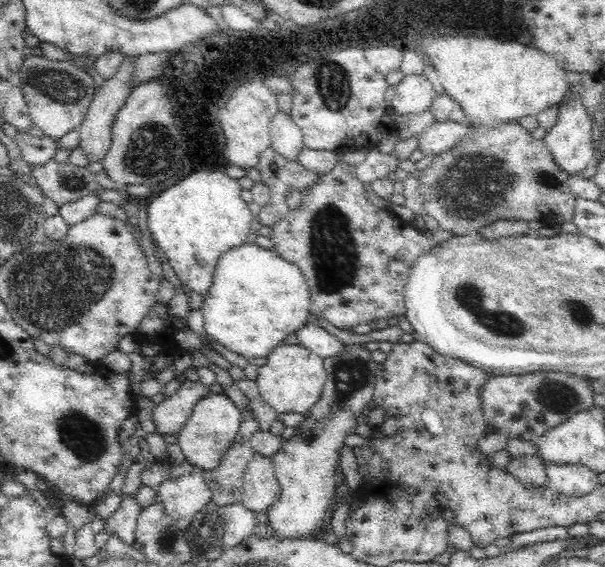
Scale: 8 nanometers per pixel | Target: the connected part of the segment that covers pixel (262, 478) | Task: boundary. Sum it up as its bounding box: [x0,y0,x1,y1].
[242,453,279,513]

